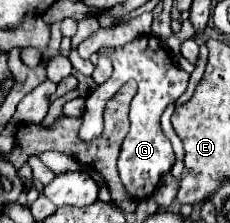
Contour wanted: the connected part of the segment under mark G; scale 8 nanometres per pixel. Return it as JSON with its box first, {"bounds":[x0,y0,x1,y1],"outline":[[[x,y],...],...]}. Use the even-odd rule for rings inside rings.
{"bounds":[79,36,189,200],"outline":[[[141,36],[141,38],[135,38],[133,42],[129,42],[123,48],[101,50],[99,54],[105,54],[105,52],[111,56],[115,70],[105,84],[97,86],[97,90],[87,96],[87,108],[85,108],[85,114],[83,114],[83,124],[79,128],[79,138],[89,142],[89,140],[95,140],[103,132],[105,102],[111,96],[115,96],[117,90],[125,82],[129,82],[129,78],[135,80],[139,90],[137,90],[137,96],[131,102],[131,118],[129,118],[131,128],[129,128],[129,134],[123,140],[117,170],[119,170],[119,178],[121,178],[121,182],[123,182],[123,186],[125,186],[125,190],[131,198],[135,198],[135,200],[149,198],[157,190],[161,178],[171,172],[173,162],[175,162],[171,142],[163,134],[159,118],[161,118],[163,110],[167,108],[167,104],[177,100],[187,90],[189,74],[185,70],[177,68],[169,50],[165,48],[165,44],[155,36]]]}

